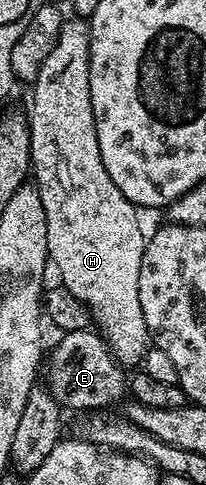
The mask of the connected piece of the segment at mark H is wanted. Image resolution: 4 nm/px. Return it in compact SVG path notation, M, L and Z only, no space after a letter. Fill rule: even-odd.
M65 20L54 51L46 55L46 63L42 63L42 71L38 71L31 86L32 109L28 113L32 152L30 169L46 211L48 259L60 272L59 284L87 305L95 328L121 366L139 366L150 348L146 319L138 299L138 275L142 271L146 233L140 230L141 214L137 206L131 205L126 195L114 187L114 179L110 179L106 163L102 163L102 151L98 151L98 131L90 99L88 38L87 20Z

